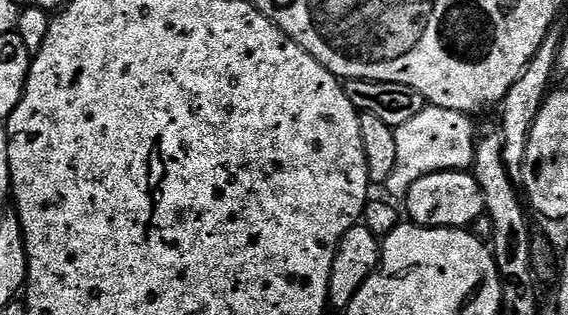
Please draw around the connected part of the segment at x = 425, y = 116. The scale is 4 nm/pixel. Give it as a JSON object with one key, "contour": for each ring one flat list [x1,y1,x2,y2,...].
{"contour":[[426,105,425,109,411,116,407,124,395,129,395,169,383,183,389,189,388,197,393,200,404,199,407,188,423,176,431,176,444,170,468,171,473,164,475,144,477,143,477,126,468,114,457,110,448,110,438,106]]}

